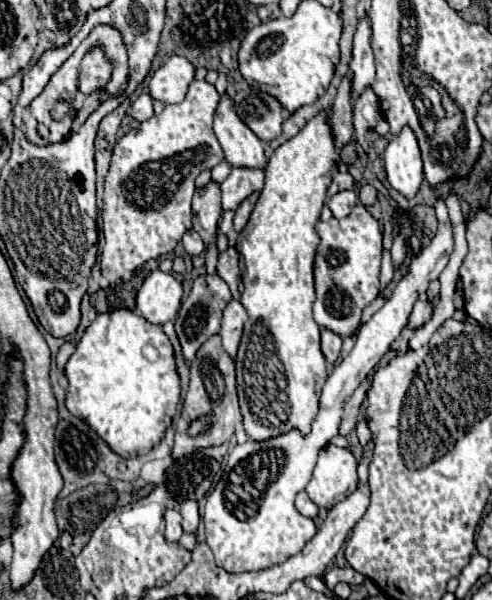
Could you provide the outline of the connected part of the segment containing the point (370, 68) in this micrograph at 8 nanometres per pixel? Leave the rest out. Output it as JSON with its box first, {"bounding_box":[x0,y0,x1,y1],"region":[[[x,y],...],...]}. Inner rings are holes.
{"bounding_box":[352,18,374,100],"region":[[[360,18],[358,30],[354,34],[354,48],[352,48],[352,100],[356,100],[366,88],[374,84],[374,56],[370,48],[370,22]]]}

